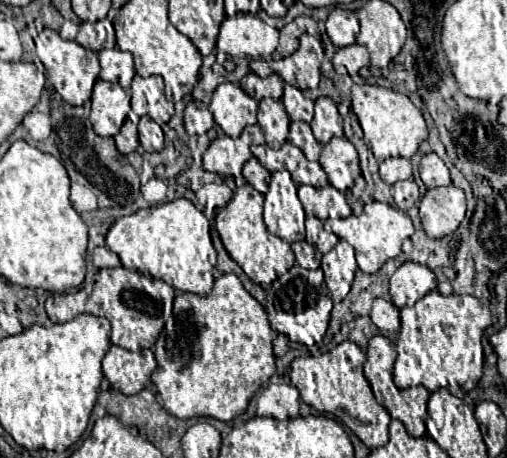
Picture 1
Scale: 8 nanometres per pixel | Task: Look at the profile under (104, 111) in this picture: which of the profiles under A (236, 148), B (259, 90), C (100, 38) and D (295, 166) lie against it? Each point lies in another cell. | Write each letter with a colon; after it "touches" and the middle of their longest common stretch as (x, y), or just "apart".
A: apart
B: apart
C: apart
D: apart

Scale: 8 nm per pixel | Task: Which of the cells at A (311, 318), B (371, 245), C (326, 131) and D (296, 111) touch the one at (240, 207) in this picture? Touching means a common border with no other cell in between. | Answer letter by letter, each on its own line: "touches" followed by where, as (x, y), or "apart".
A: touches (279, 276)
B: apart
C: apart
D: apart

